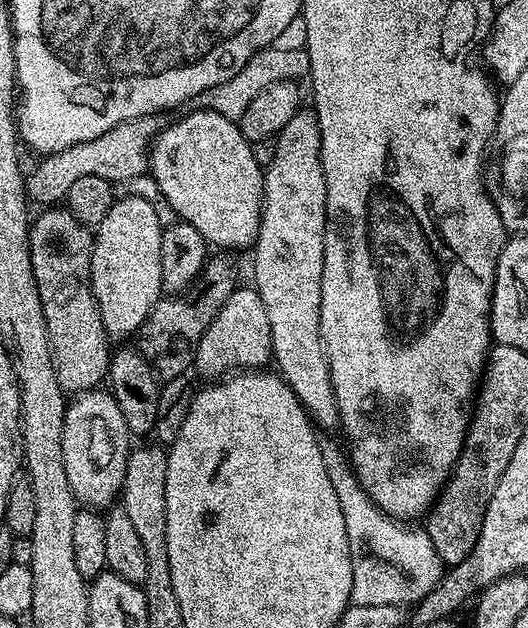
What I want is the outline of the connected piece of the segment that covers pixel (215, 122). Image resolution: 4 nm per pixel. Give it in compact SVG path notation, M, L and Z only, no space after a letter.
M193 108L191 112L186 114L185 117L178 118L173 125L165 124L160 132L156 134L156 140L153 141L150 150L150 176L160 188L162 200L173 209L175 216L179 220L190 223L190 227L195 227L198 235L202 235L209 246L216 248L217 245L220 248L217 250L220 251L244 249L247 245L248 248L255 246L256 236L260 230L260 212L264 209L264 169L258 163L258 159L254 159L254 151L252 150L253 142L245 139L237 122L226 119L226 115L218 115L218 111Z

